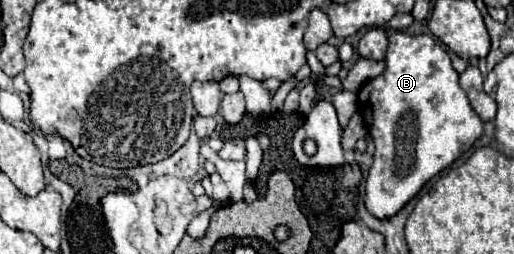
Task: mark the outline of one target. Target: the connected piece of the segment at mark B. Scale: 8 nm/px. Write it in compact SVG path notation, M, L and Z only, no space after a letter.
M396 31L390 35L390 45L386 53L386 71L376 79L370 79L358 91L358 111L364 117L368 131L376 143L374 165L370 167L366 179L366 209L378 217L394 217L402 211L406 203L418 195L418 191L442 169L450 167L460 153L466 153L482 137L482 121L472 111L466 91L460 87L459 74L454 71L448 51L428 35L412 37L408 33Z

